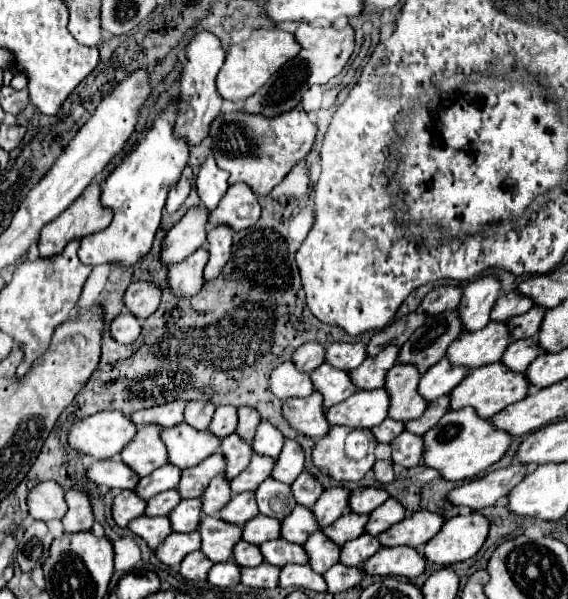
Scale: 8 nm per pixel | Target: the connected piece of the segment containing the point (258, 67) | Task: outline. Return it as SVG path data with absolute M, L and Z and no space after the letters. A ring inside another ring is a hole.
M257 28L251 32L251 36L241 42L231 46L231 50L227 52L227 60L217 76L217 90L225 100L245 100L249 96L253 96L287 60L291 60L293 56L297 56L299 52L299 44L295 40L295 36L291 32L283 32L279 28Z

